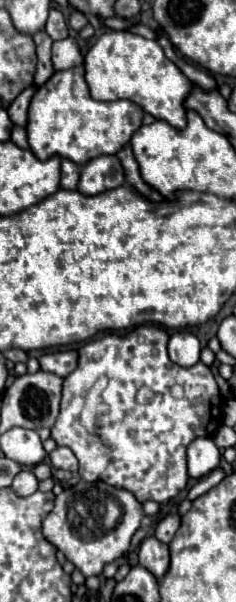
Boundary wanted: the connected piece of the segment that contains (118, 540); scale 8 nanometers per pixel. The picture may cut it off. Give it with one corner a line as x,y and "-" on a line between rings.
103,481
87,483
83,497
77,497
73,489
65,489
55,497
53,511
43,519
43,537
55,545
83,577
101,575
105,563
119,559
129,549
131,537
141,525
141,515
141,503
129,491

